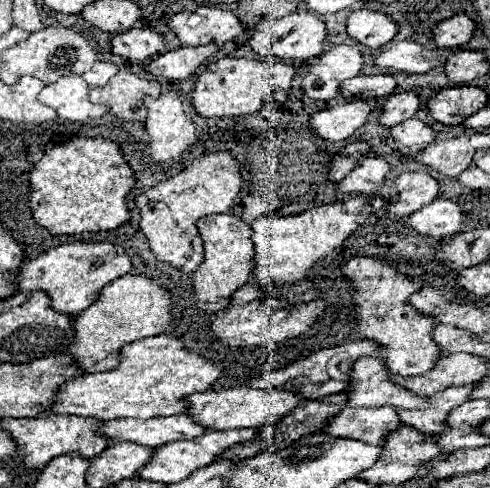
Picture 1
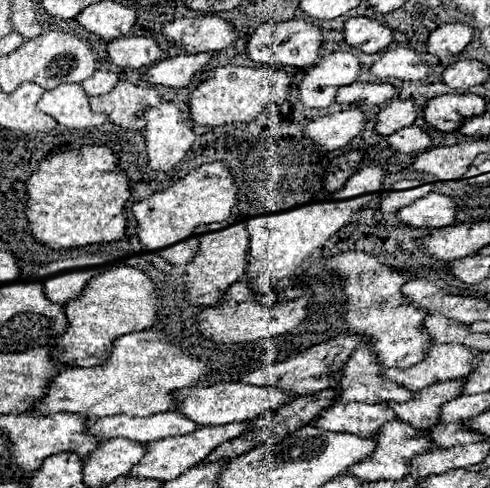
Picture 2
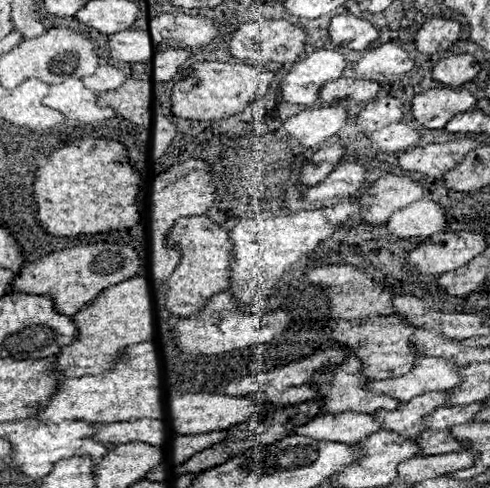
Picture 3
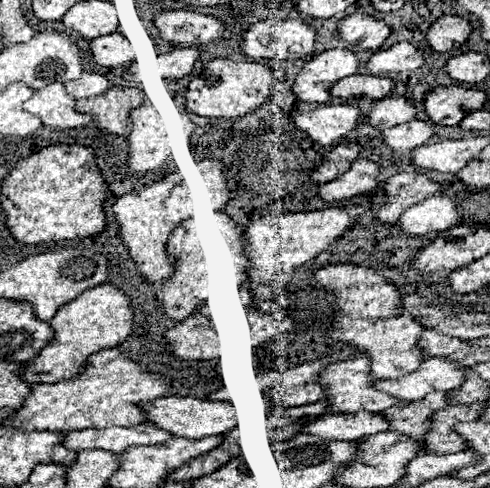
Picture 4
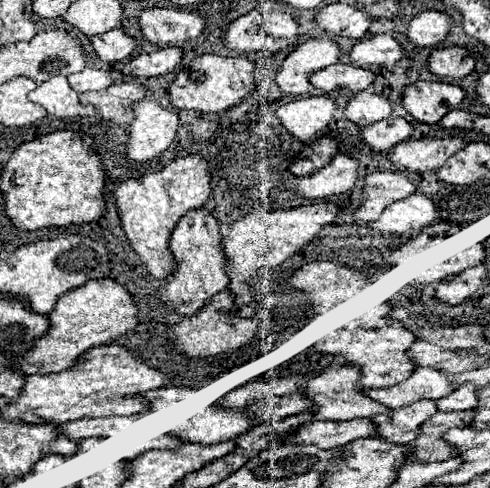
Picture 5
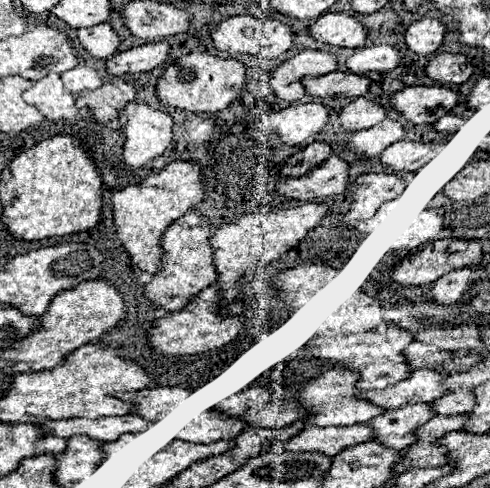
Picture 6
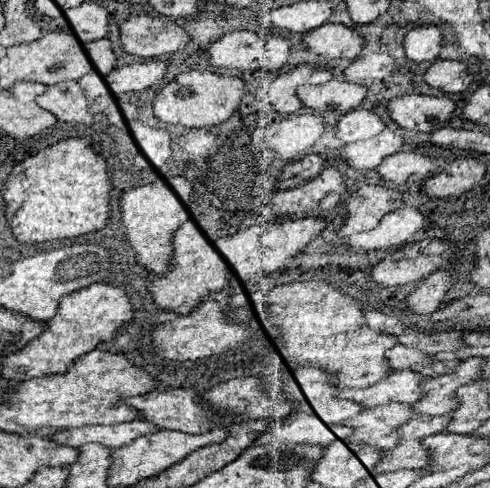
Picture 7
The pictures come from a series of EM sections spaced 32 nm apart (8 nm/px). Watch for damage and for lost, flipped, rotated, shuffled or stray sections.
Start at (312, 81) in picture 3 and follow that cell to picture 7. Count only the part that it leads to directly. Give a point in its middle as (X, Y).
(281, 93)

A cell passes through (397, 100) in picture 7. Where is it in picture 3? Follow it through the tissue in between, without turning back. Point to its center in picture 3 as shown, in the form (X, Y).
(433, 109)

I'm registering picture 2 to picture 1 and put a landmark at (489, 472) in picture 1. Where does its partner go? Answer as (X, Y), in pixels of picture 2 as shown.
(488, 467)

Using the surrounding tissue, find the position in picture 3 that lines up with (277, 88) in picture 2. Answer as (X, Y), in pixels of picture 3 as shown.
(264, 83)

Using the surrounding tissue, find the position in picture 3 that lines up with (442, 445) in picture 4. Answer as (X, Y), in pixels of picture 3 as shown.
(430, 448)

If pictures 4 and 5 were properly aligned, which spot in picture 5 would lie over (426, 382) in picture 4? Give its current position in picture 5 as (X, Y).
(423, 389)

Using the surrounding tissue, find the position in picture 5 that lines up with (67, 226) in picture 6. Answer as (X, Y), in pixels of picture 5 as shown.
(65, 218)

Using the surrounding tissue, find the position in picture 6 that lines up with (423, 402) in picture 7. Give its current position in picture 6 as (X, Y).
(434, 403)

